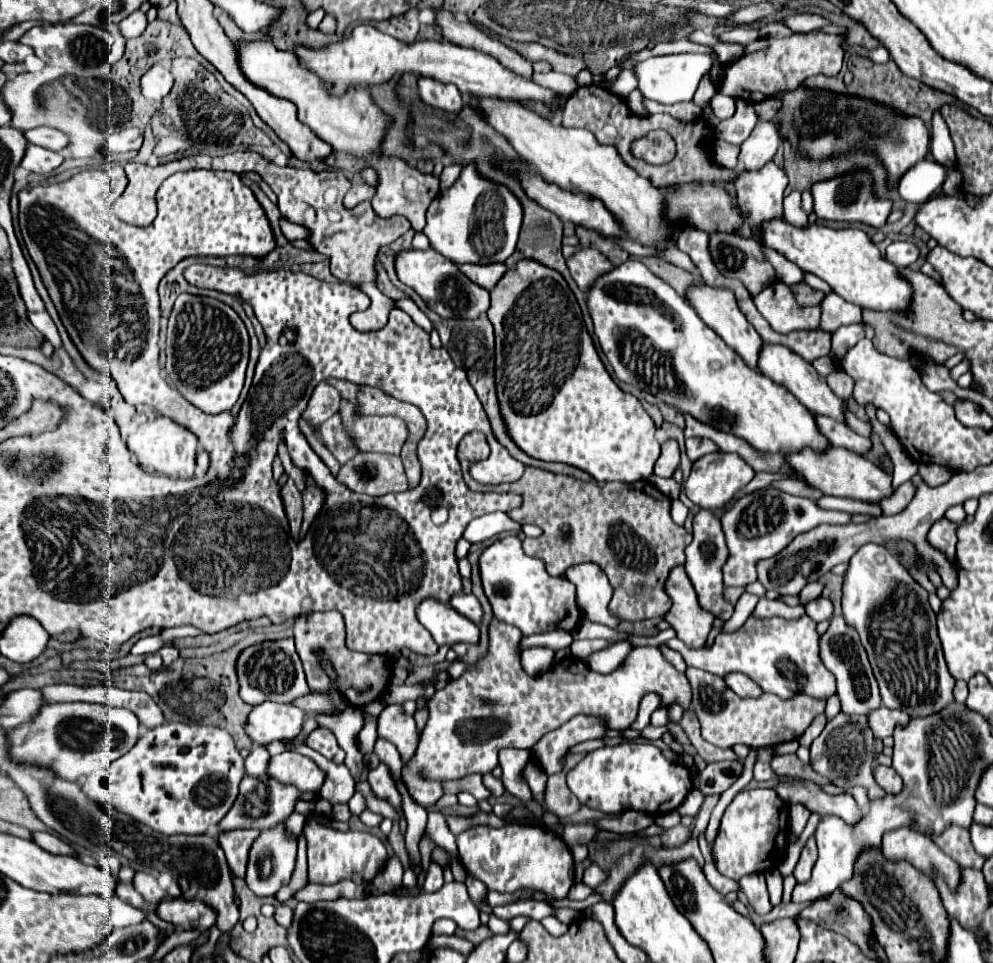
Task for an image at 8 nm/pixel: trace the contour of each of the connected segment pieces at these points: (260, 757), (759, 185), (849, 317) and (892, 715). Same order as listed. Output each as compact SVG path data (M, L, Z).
M255 745L249 753L249 757L245 759L245 769L247 769L247 775L253 775L253 777L261 777L267 773L267 765L269 765L269 751L263 747L263 745Z
M773 161L765 163L757 171L741 171L741 169L737 169L737 171L739 171L739 179L735 181L737 197L739 197L743 211L749 215L749 223L753 227L759 227L763 221L781 217L783 215L783 191L789 183L785 171L781 167L777 167Z
M831 293L823 299L823 329L837 331L843 325L862 322L862 309L857 305L849 305L839 299L837 293Z
M881 705L877 711L869 713L867 719L869 719L869 727L873 729L875 737L881 737L881 739L893 735L893 729L895 729L897 725L905 725L905 723L911 721L905 711L889 709L889 707L885 707L885 705Z

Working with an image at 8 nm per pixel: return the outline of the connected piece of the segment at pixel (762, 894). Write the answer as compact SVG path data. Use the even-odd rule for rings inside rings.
M751 873L739 881L743 893L749 899L749 905L755 909L755 913L765 915L771 909L769 897L767 897L767 885L763 873Z

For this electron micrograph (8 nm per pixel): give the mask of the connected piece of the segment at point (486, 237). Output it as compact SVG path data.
M467 165L459 179L447 191L439 193L439 199L433 199L423 233L429 237L431 249L439 251L455 265L505 263L505 259L515 251L521 217L521 203L507 187L481 179L475 165Z

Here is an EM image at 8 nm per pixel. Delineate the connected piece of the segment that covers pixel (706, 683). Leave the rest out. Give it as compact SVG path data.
M687 667L685 671L691 687L693 687L693 711L701 723L703 739L723 747L733 749L733 745L743 743L747 747L773 747L791 739L797 739L805 733L805 729L811 725L811 721L825 711L825 699L807 697L805 693L799 693L791 699L779 699L777 695L761 695L757 699L743 699L735 695L721 677L705 673L701 669Z

